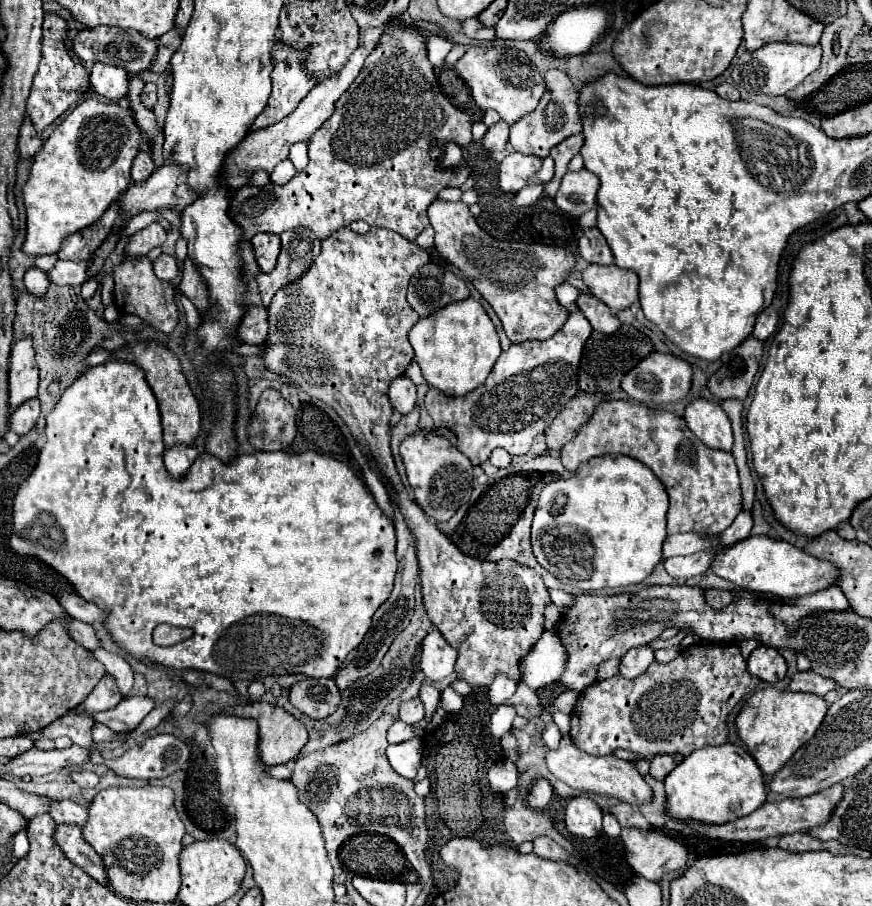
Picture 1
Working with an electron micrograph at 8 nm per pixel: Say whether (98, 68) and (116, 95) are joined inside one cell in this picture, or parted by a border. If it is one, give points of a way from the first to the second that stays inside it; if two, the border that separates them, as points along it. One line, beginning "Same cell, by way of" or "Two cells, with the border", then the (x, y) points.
Same cell, by way of (96, 79), (107, 78), (117, 84)

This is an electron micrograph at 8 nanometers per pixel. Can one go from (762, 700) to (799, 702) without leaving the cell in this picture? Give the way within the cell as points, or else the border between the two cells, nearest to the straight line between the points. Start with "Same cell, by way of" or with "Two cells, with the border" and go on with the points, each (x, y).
Same cell, by way of (767, 700)

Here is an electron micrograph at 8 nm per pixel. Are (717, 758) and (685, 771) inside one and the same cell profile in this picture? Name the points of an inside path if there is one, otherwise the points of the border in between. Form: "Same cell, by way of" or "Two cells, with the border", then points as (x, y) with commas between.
Same cell, by way of (703, 770)

